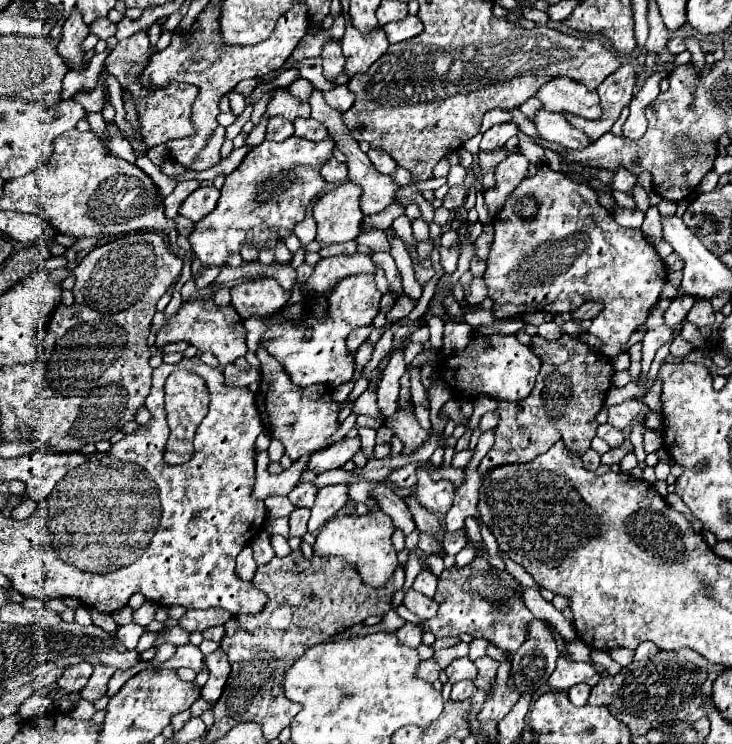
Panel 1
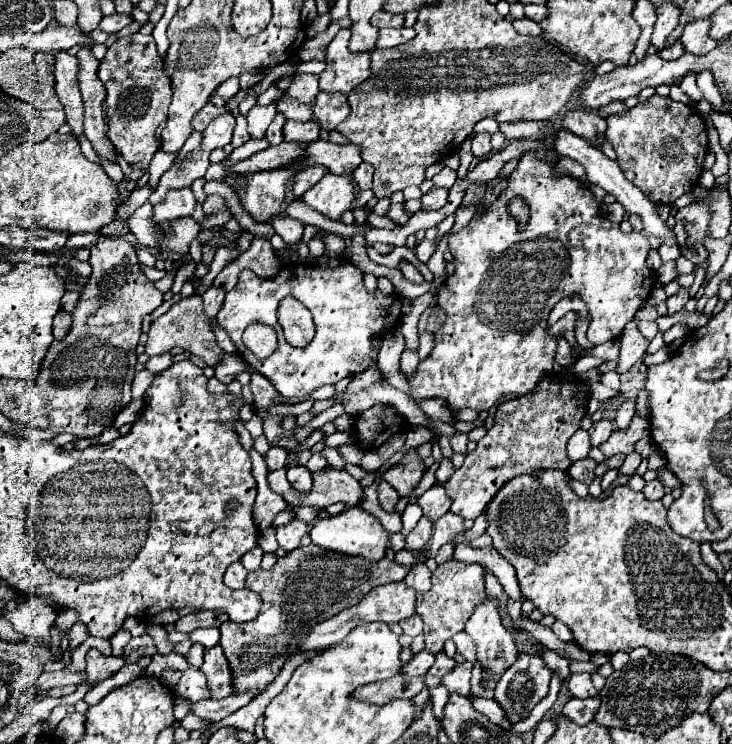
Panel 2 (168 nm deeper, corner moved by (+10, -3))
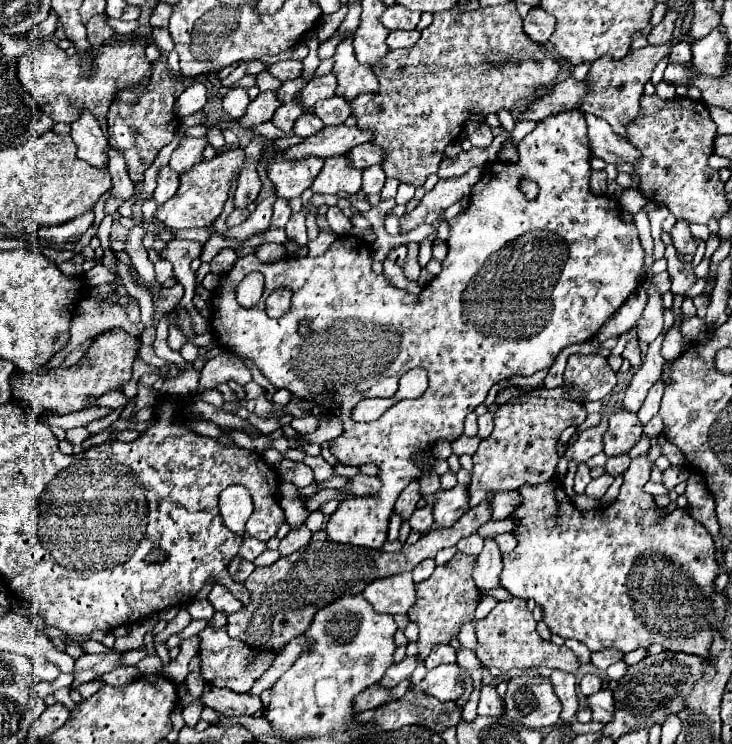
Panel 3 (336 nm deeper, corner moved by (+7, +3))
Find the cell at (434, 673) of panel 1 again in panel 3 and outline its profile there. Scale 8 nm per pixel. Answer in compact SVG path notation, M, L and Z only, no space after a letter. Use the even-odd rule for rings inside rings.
M378 683L372 685L354 699L354 711L362 713L368 709L376 709L376 707L380 707L392 699L390 693L392 693L392 689L388 689L388 687L380 687Z

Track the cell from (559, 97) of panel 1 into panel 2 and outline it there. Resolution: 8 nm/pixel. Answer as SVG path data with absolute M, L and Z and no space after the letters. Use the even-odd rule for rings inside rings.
M573 109L565 115L563 129L569 129L577 137L595 145L597 137L603 137L603 133L607 131L607 123L601 117L597 117L597 111Z

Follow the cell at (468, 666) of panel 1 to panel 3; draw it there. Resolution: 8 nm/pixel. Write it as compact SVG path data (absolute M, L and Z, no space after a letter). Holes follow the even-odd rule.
M436 645L432 649L432 653L424 659L424 665L426 669L430 671L432 667L438 667L438 665L444 665L444 663L456 663L456 649L452 645Z

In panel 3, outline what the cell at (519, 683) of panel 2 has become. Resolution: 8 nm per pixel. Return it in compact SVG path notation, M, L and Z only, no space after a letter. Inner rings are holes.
M528 669L524 675L508 681L506 715L524 727L550 727L558 721L562 703L548 677Z

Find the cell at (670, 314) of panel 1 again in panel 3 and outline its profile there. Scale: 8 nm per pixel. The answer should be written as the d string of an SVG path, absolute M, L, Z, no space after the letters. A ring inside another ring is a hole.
M666 245L664 257L668 259L668 273L670 273L670 281L672 281L672 295L684 295L696 281L694 277L694 267L690 263L682 263L676 255L676 249L670 245Z

